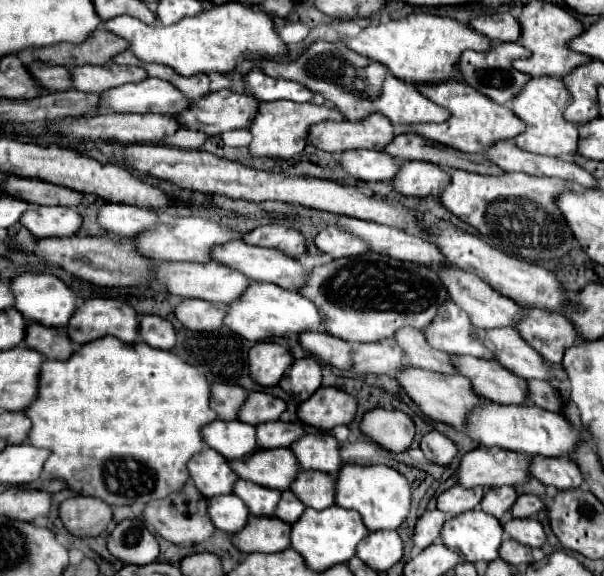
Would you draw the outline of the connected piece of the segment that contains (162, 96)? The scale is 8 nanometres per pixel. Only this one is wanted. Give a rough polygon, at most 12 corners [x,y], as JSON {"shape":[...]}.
{"shape":[[162,79],[100,93],[114,113],[180,113],[188,99]]}

